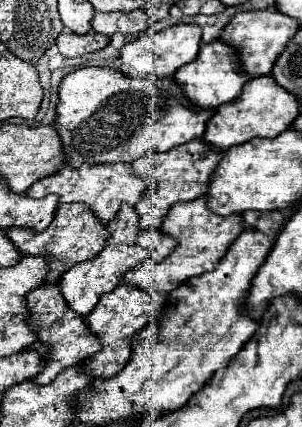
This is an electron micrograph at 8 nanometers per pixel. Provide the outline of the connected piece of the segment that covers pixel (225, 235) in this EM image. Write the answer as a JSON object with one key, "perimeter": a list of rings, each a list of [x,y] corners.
{"perimeter":[[[200,197],[198,201],[176,203],[162,219],[160,231],[176,241],[176,249],[160,263],[144,261],[142,265],[130,269],[128,273],[124,273],[122,283],[144,289],[146,293],[152,291],[170,293],[176,287],[180,287],[184,281],[188,281],[192,275],[212,271],[218,265],[218,261],[226,255],[232,241],[242,233],[242,217],[240,215],[218,217],[206,207],[206,197]]]}

